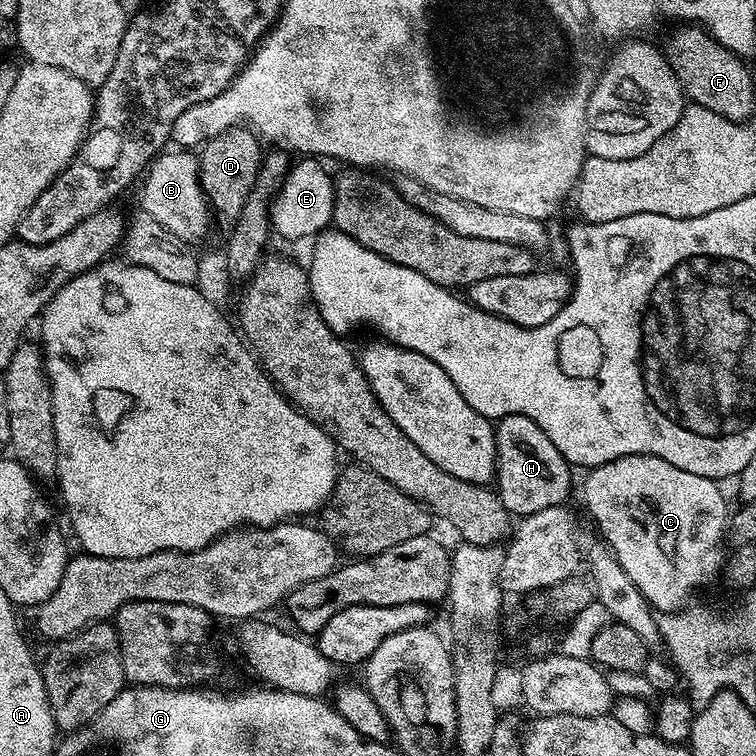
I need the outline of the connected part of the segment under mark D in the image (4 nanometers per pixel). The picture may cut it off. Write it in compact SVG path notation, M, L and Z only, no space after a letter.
M227 132L209 140L201 147L199 179L204 190L205 199L219 218L232 224L239 216L247 196L254 188L256 176L262 159L262 146L257 137L250 132L234 134Z

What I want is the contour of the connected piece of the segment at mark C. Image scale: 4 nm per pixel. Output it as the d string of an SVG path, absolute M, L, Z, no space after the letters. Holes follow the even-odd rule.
M634 454L633 456L623 456L617 460L606 462L605 464L599 464L596 468L591 469L587 473L588 476L584 480L584 504L588 507L588 512L592 515L594 523L600 527L600 532L603 543L607 545L613 556L622 566L622 570L626 574L628 583L632 587L637 588L649 605L657 613L662 612L675 612L681 606L687 605L688 600L696 591L699 590L703 584L708 584L712 579L721 575L724 567L724 561L726 559L726 552L723 552L719 548L720 539L725 539L726 529L730 524L730 507L724 501L724 496L720 493L721 485L716 482L710 482L706 478L702 478L698 474L690 474L690 470L678 470L678 466L670 466L670 462L666 462L662 458L654 458L653 456L647 456L646 454ZM708 536L709 548L700 548L700 540L706 539Z

